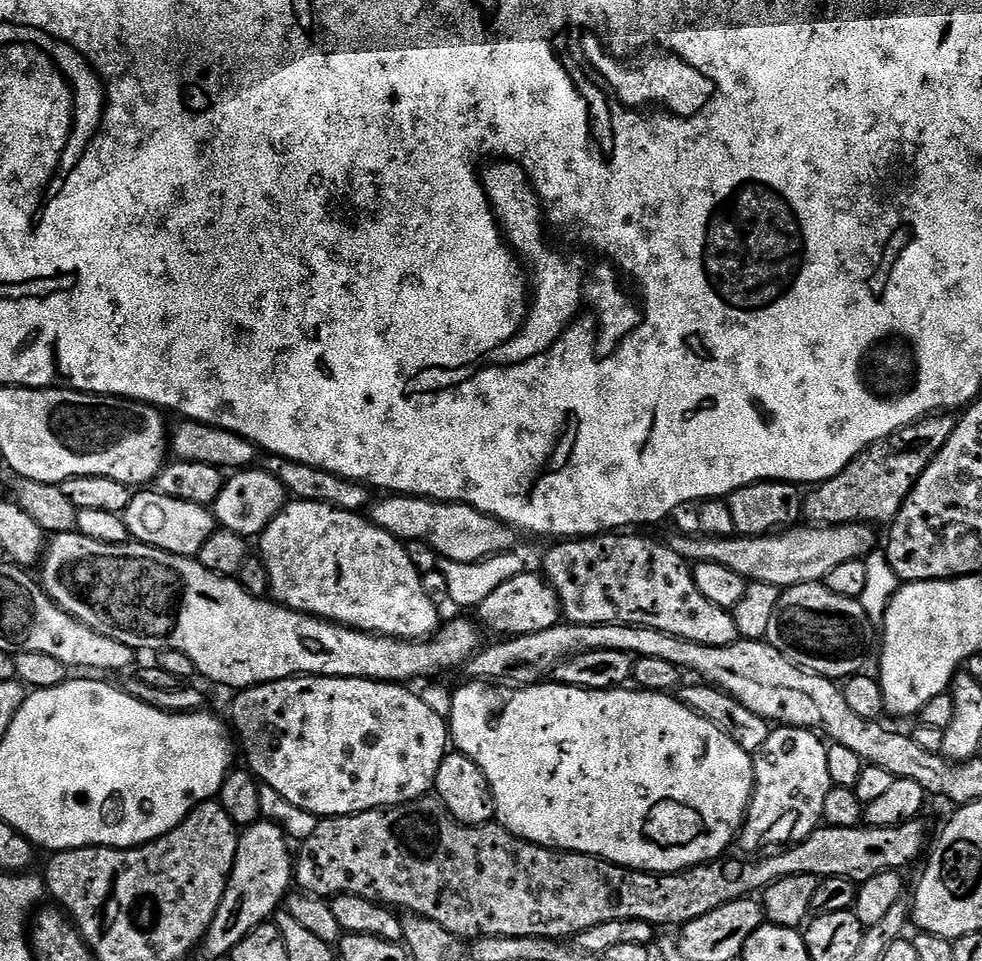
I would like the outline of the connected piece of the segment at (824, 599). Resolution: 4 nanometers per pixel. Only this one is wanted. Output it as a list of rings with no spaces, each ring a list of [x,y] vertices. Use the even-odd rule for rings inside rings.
[[[813,582],[781,591],[766,640],[800,668],[843,682],[865,671],[864,663],[872,652],[872,631],[874,625],[860,600],[841,598],[824,583]]]

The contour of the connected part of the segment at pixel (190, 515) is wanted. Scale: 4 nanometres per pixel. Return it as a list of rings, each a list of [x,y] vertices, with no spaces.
[[[140,490],[133,495],[130,506],[123,512],[124,524],[133,541],[149,544],[163,552],[189,558],[199,557],[206,538],[214,534],[218,527],[211,507],[178,498],[163,496],[155,490]]]

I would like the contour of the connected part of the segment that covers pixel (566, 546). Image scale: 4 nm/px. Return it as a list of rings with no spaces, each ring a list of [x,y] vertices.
[[[601,534],[583,538],[564,538],[544,556],[542,575],[560,599],[563,619],[570,624],[633,624],[662,630],[695,644],[726,646],[738,637],[734,618],[727,608],[714,606],[694,584],[693,565],[675,552],[669,543],[662,544],[648,536],[632,534]]]

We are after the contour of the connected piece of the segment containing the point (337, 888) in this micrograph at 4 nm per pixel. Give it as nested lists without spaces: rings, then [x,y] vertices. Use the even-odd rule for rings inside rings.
[[[421,798],[412,800],[408,804],[399,804],[397,808],[375,808],[369,812],[359,812],[357,816],[329,816],[321,819],[310,838],[306,838],[298,848],[298,855],[294,860],[294,884],[301,893],[317,898],[331,898],[341,896],[342,894],[354,894],[367,900],[377,901],[385,906],[391,906],[396,910],[404,912],[413,912],[419,916],[430,918],[430,922],[438,922],[438,926],[446,926],[450,934],[460,937],[465,942],[480,941],[485,936],[536,936],[544,937],[548,940],[563,941],[566,937],[575,938],[584,932],[590,926],[602,926],[602,922],[614,922],[615,920],[637,920],[638,922],[650,922],[654,926],[660,924],[676,924],[683,926],[691,922],[694,918],[702,918],[702,914],[710,914],[710,910],[718,910],[718,906],[726,906],[726,902],[745,899],[749,894],[759,893],[761,890],[768,888],[778,878],[790,878],[794,874],[810,874],[817,878],[825,876],[841,876],[847,880],[853,880],[857,886],[866,883],[874,874],[883,872],[900,872],[904,870],[907,864],[912,864],[920,855],[923,857],[924,843],[928,840],[928,832],[924,829],[923,819],[917,818],[907,820],[894,826],[885,828],[874,828],[871,826],[857,826],[855,828],[829,828],[821,826],[809,834],[805,840],[785,847],[784,852],[777,856],[764,856],[759,858],[748,858],[743,864],[740,860],[728,860],[721,858],[713,860],[711,864],[699,864],[697,868],[685,870],[683,872],[670,872],[667,874],[657,874],[654,872],[637,872],[634,868],[623,868],[617,864],[612,864],[609,860],[603,860],[590,854],[581,852],[566,852],[555,848],[544,848],[540,844],[532,844],[529,840],[521,840],[512,832],[507,832],[498,822],[491,824],[460,824],[448,815],[444,808],[444,803],[438,798]]]

